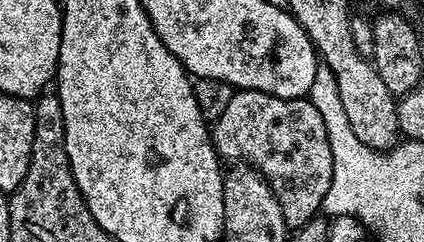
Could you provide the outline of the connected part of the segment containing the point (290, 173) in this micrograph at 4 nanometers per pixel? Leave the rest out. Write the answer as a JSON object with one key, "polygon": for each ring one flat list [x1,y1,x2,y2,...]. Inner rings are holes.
{"polygon":[[236,90,230,105,222,111,216,122,211,123,212,147,228,164,247,164,259,170,261,176,268,180,268,187,274,192,282,208,285,223,308,222,312,216,321,211,324,197,330,188,330,176,334,160,330,156,330,136,326,134,326,123,322,112,314,108,307,97,283,98,257,90]]}

